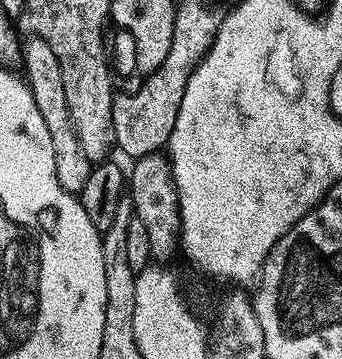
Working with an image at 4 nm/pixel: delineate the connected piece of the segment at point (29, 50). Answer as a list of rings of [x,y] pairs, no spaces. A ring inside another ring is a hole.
[[[33,37],[27,39],[22,50],[26,57],[26,66],[28,62],[28,76],[32,80],[32,96],[38,104],[38,112],[42,112],[42,120],[46,120],[50,140],[54,143],[54,172],[58,172],[58,184],[62,184],[66,192],[78,196],[82,188],[86,188],[86,180],[90,180],[94,163],[86,160],[86,152],[82,152],[82,144],[78,144],[78,136],[66,108],[66,91],[62,88],[62,68],[58,64],[58,56],[50,52],[50,44],[46,44],[46,40]]]

